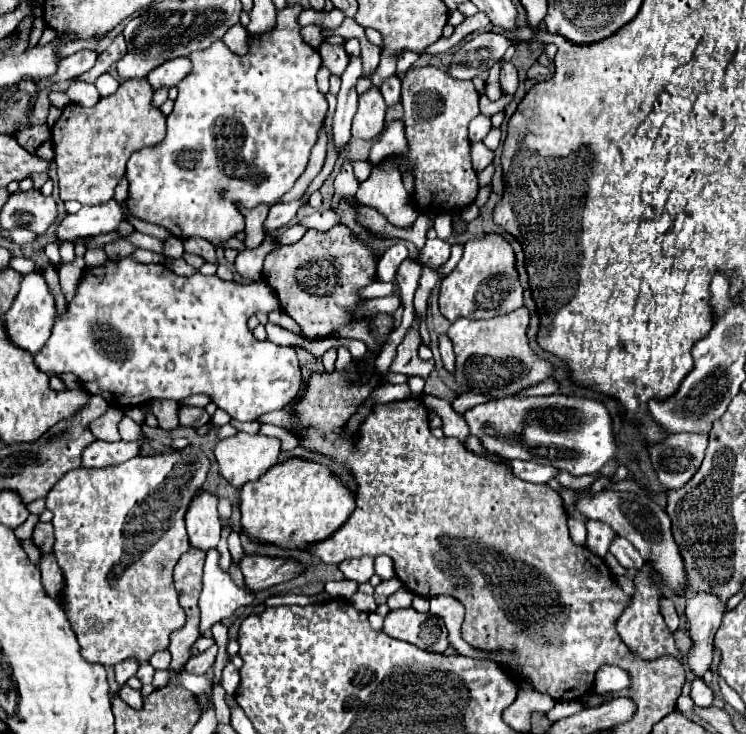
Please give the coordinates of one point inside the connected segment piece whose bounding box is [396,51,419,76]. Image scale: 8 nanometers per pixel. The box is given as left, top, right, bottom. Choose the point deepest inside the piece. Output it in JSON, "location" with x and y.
{"location":[406,58]}

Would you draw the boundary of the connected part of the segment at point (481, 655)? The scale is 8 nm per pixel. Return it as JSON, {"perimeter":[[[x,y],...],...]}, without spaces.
{"perimeter":[[[434,596],[434,598],[430,598],[430,612],[444,620],[450,646],[458,654],[478,658],[478,660],[486,660],[490,656],[488,652],[480,652],[462,640],[461,626],[464,621],[465,609],[460,606],[460,602],[456,602],[450,596]]]}

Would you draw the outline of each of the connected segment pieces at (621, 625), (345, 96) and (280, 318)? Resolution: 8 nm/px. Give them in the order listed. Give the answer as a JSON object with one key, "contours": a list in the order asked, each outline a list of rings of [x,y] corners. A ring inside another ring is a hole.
{"contours":[[[[648,562],[644,564],[642,570],[638,570],[634,584],[636,584],[636,594],[632,596],[628,608],[624,610],[624,614],[618,620],[618,632],[620,632],[622,640],[626,642],[626,646],[634,654],[642,656],[644,660],[654,660],[654,658],[664,656],[664,654],[670,654],[670,656],[682,660],[682,654],[678,652],[678,648],[674,644],[674,636],[668,630],[668,626],[666,626],[666,622],[664,622],[664,618],[658,610],[658,602],[660,602],[662,596],[660,596],[658,586],[652,582],[652,568],[650,568]]],[[[350,56],[350,64],[342,74],[342,88],[338,92],[338,104],[332,118],[332,140],[336,152],[340,152],[350,140],[350,126],[358,106],[356,80],[362,74],[362,62],[356,56]]],[[[282,310],[270,312],[270,314],[268,314],[268,320],[274,322],[274,324],[278,324],[278,326],[282,326],[282,328],[286,328],[286,330],[290,330],[290,332],[294,332],[294,334],[298,334],[298,336],[302,334],[300,326],[298,326],[286,312],[282,312]]]]}

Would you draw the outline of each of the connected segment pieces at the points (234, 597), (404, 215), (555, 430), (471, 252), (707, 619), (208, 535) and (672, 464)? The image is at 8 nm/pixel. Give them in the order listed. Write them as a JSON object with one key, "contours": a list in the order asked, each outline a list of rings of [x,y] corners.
{"contours":[[[[218,550],[206,554],[204,588],[200,594],[200,633],[212,628],[216,622],[230,618],[240,606],[252,604],[250,592],[238,588],[232,578],[218,568]]],[[[384,158],[372,168],[370,178],[360,184],[356,200],[376,208],[394,226],[400,228],[410,228],[418,216],[418,210],[412,206],[410,196],[402,184],[396,158]]],[[[562,394],[538,398],[510,396],[474,406],[464,418],[472,436],[480,440],[488,454],[552,464],[572,476],[596,474],[616,452],[608,410],[602,402],[590,398]]],[[[498,234],[484,236],[482,240],[470,240],[464,246],[464,256],[456,268],[442,278],[438,308],[440,314],[456,322],[458,318],[488,320],[492,316],[504,316],[522,306],[522,288],[518,282],[518,272],[514,268],[514,250]]],[[[710,592],[692,594],[686,602],[686,616],[690,622],[690,636],[692,636],[692,650],[688,656],[688,664],[698,678],[702,678],[704,672],[710,668],[714,650],[712,640],[716,630],[720,628],[724,610],[726,602]]],[[[202,490],[202,494],[194,498],[194,504],[190,504],[186,512],[186,530],[192,548],[198,548],[202,552],[216,548],[220,540],[220,520],[216,504],[218,498],[206,490]]],[[[692,432],[670,434],[664,442],[650,446],[648,454],[662,486],[668,490],[682,488],[698,472],[706,446],[708,436]]]]}

